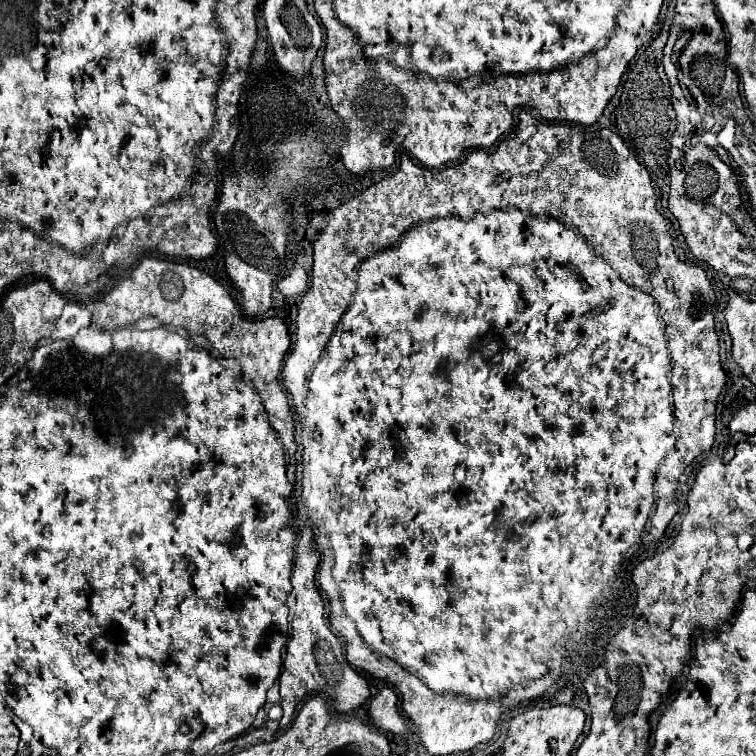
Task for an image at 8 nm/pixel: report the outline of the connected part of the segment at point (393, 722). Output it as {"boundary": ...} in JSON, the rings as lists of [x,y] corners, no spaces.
{"boundary":[[[383,688],[369,704],[369,718],[371,722],[385,732],[395,736],[407,738],[407,724],[397,708],[397,694],[393,688]]]}

